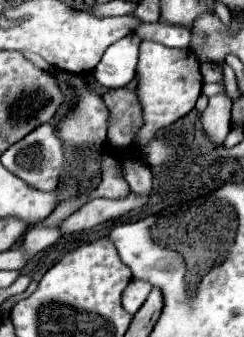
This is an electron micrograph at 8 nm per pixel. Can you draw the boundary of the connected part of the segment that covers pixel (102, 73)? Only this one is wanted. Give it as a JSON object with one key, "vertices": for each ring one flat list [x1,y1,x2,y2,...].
{"vertices":[[128,34,126,38,112,44,104,52,98,66,94,68,94,78,106,88,126,86,136,72,138,46,140,46,140,38,134,34]]}

